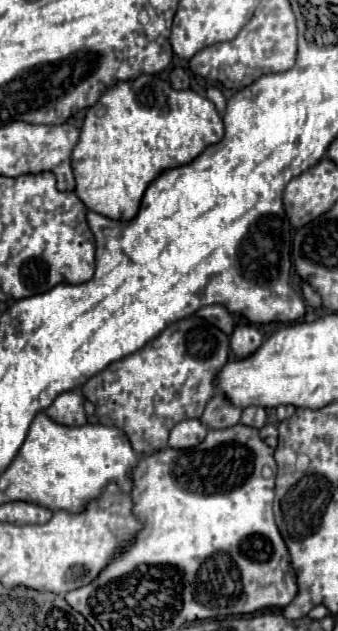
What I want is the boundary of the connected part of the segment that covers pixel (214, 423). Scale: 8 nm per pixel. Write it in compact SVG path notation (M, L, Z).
M217 393L205 407L205 413L201 415L201 423L209 429L225 429L237 425L241 419L241 409L235 407L225 393Z

